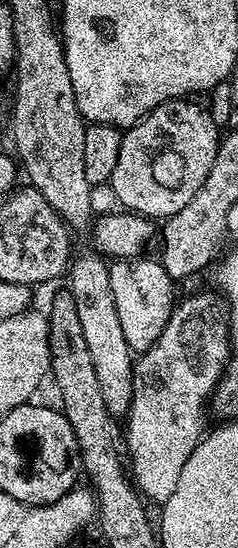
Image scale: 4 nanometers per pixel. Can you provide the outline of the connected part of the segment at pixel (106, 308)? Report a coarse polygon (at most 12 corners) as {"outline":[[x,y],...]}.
{"outline":[[69,262],[69,292],[101,399],[116,419],[133,397],[135,361],[121,331],[108,262]]}

